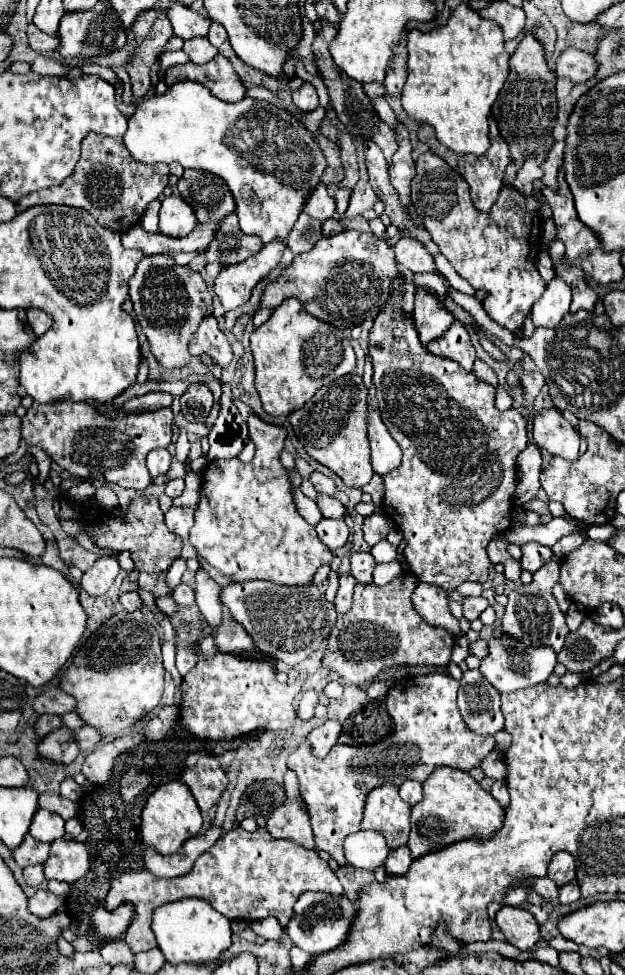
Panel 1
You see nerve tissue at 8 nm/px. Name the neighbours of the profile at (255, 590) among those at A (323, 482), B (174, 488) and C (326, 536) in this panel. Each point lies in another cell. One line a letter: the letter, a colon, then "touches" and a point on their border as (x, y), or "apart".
A: apart
B: apart
C: apart

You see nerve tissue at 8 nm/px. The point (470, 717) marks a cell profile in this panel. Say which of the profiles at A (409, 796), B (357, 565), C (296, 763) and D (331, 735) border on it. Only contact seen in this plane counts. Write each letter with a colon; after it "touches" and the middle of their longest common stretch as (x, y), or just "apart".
A: apart
B: apart
C: touches (470, 730)
D: apart

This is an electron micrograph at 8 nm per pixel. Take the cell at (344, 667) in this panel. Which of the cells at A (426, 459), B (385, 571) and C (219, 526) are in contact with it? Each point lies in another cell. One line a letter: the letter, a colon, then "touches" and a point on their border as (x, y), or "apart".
A: touches (413, 572)
B: touches (389, 581)
C: apart

